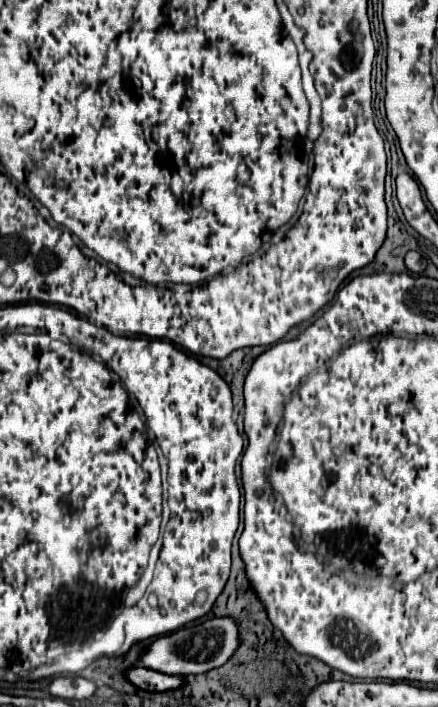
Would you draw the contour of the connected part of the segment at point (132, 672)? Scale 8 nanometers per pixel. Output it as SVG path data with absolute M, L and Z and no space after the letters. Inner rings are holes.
M131 667L125 671L125 677L135 687L145 689L145 691L169 691L183 685L183 677L177 677L177 675L167 677L163 673L155 673L145 667Z

